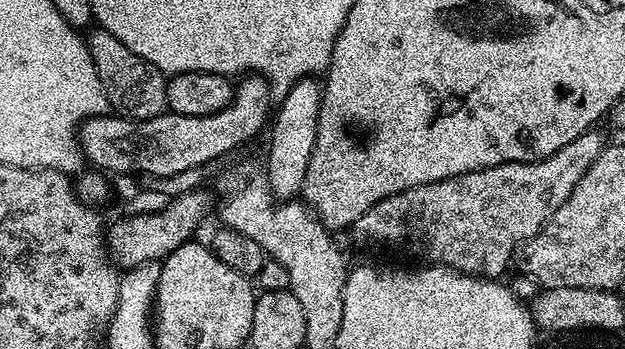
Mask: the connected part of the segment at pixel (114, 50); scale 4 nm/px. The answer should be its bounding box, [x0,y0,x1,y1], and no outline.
[86,28,168,122]

